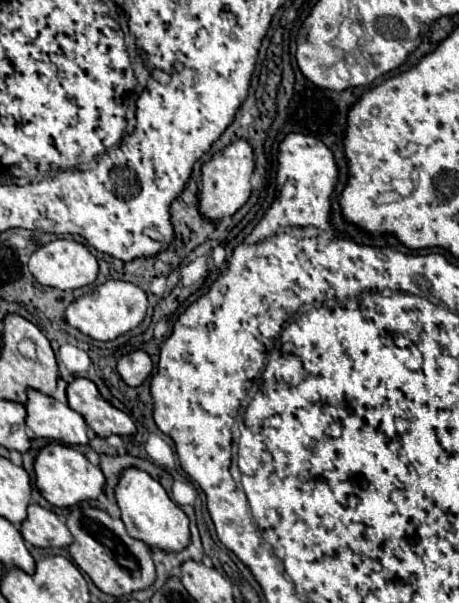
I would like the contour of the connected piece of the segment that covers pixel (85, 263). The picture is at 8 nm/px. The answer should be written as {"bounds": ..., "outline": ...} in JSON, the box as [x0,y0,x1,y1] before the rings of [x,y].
{"bounds":[29,240,99,290],"outline":[[[53,240],[33,252],[33,256],[29,258],[29,270],[35,276],[35,280],[43,286],[53,286],[59,290],[75,290],[95,282],[99,264],[83,244],[75,240]]]}

